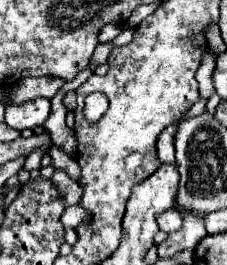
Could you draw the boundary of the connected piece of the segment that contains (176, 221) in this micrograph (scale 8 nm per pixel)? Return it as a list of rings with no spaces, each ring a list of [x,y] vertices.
[[[174,208],[166,210],[166,212],[160,212],[156,216],[156,222],[158,222],[160,230],[164,230],[164,232],[174,232],[174,230],[178,230],[182,226],[182,218]]]

